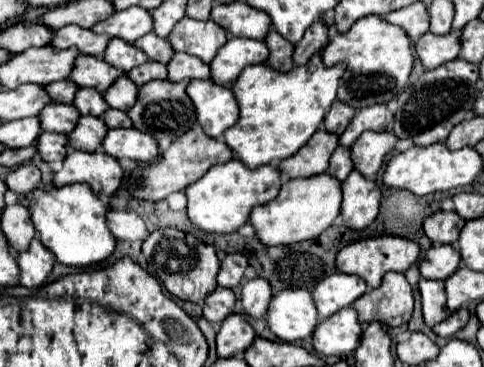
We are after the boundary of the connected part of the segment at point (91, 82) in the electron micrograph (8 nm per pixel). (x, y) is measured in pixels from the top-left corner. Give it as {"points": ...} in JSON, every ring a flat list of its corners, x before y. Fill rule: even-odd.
{"points":[[79,54,75,58,75,66,69,74,69,78,77,86,91,86,99,92,105,92,105,88,109,88,109,84,113,84,117,76,123,76,123,72,117,72,117,68,105,64,101,58,85,54]]}

